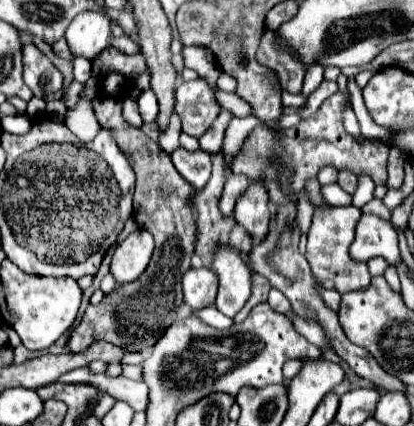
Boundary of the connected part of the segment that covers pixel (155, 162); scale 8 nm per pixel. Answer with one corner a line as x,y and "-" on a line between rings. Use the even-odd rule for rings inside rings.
100,96
92,100
94,114
104,130
110,130
116,138
122,154
130,162
136,174
134,190
134,220
140,230
146,230
154,236
156,248
146,272
134,280
134,284
116,286
110,294
104,294
104,300
98,306
88,306
82,322
74,328
68,348
72,352
86,350
94,340
106,340
126,348
128,352
148,352
158,338
170,328
176,320
176,310
182,304
182,274
190,268
190,256
194,252
196,224
188,200
194,188
178,174
172,166
170,156
140,128
134,128
122,120
122,98

